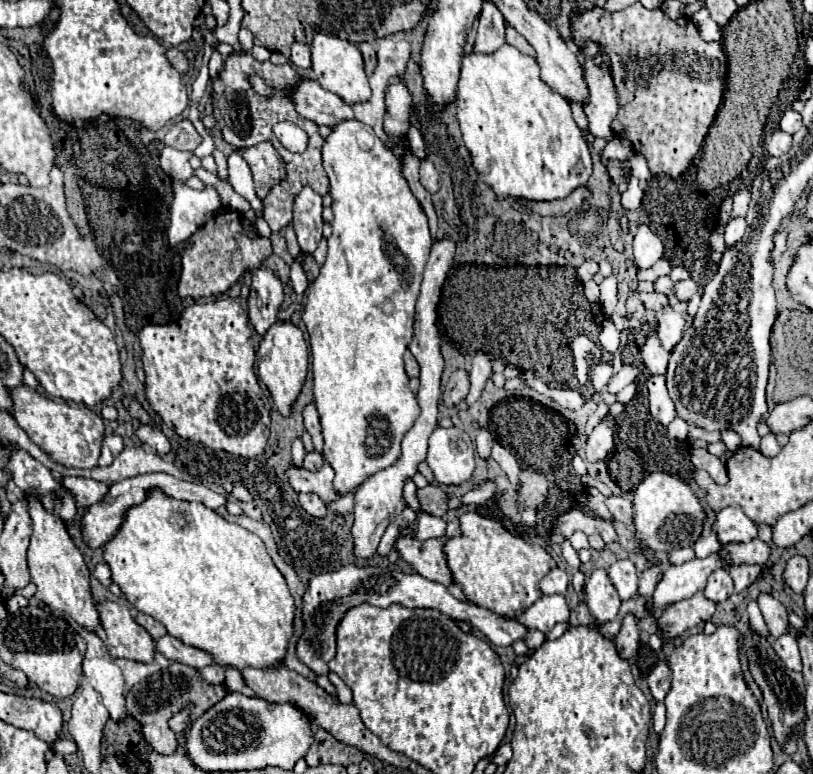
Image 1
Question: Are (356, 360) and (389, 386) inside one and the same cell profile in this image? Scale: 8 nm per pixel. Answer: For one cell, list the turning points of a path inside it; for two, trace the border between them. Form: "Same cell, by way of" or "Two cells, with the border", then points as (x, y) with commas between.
Same cell, by way of (373, 374)

